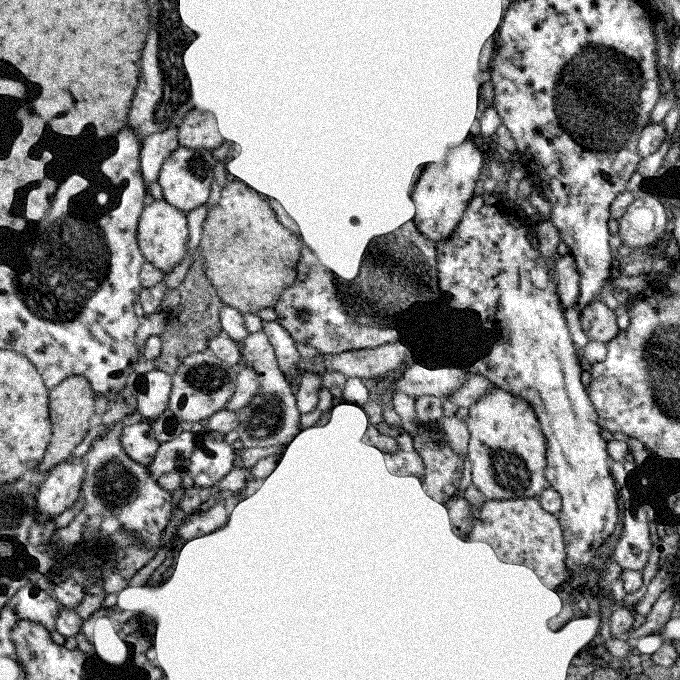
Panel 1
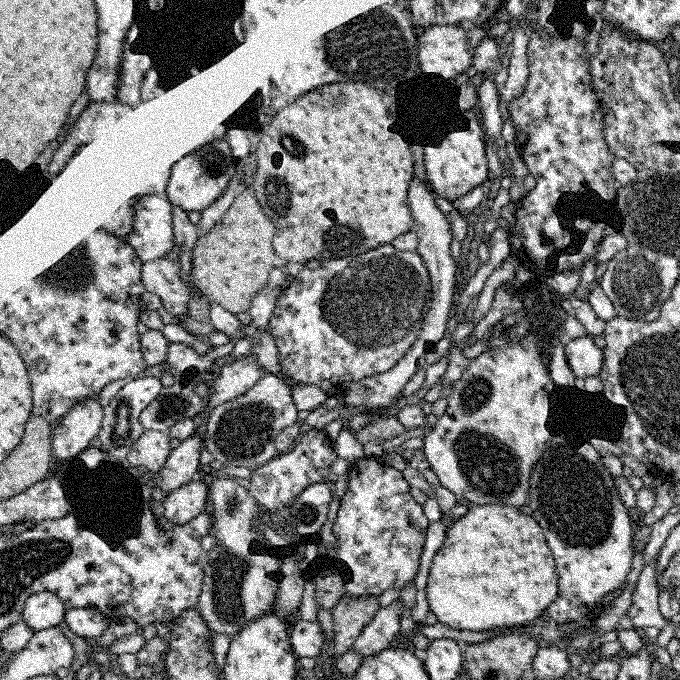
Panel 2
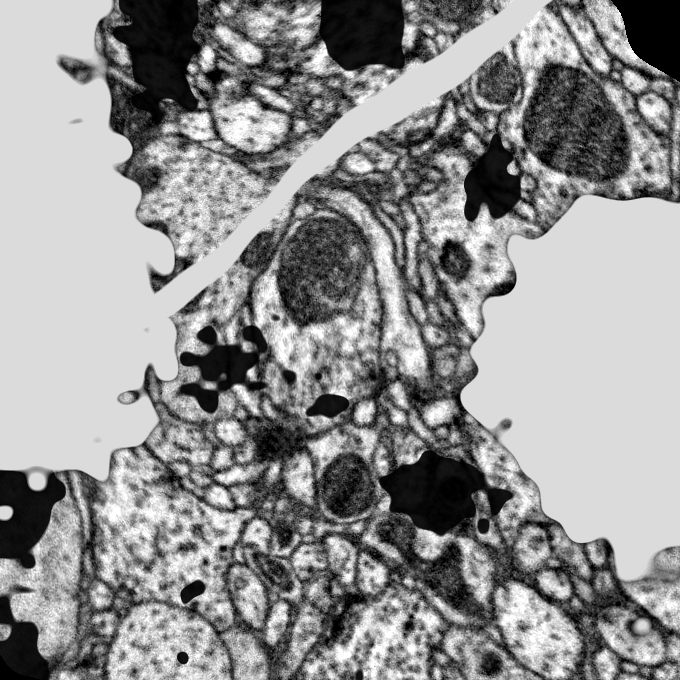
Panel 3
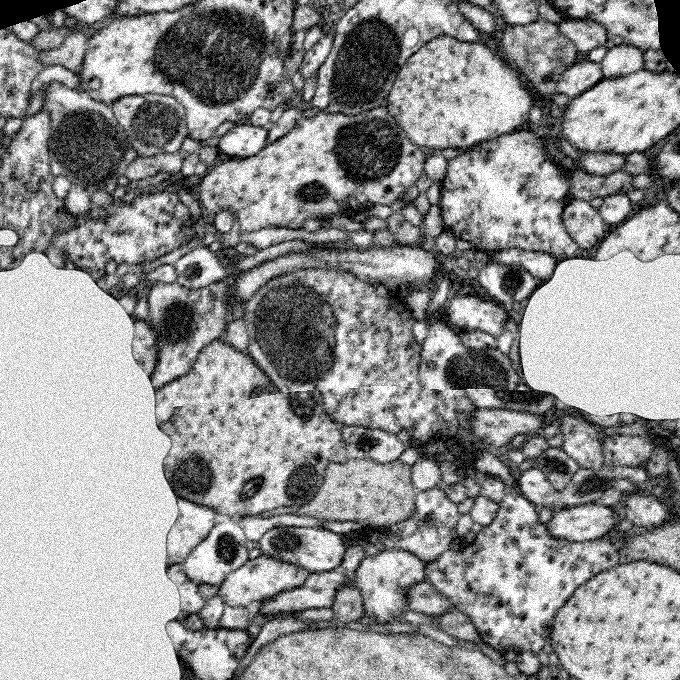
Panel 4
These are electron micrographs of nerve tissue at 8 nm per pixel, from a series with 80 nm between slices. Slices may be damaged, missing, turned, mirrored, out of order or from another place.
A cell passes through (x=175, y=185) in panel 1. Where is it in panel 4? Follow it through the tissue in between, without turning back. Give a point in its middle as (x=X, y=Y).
(x=314, y=547)

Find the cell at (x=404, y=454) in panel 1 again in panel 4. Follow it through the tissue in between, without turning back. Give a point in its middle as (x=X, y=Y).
(x=506, y=192)

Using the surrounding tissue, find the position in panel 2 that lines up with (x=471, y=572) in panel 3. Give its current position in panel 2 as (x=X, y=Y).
(x=253, y=580)

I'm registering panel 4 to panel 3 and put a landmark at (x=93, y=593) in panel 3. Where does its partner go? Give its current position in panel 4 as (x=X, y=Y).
(x=527, y=669)

